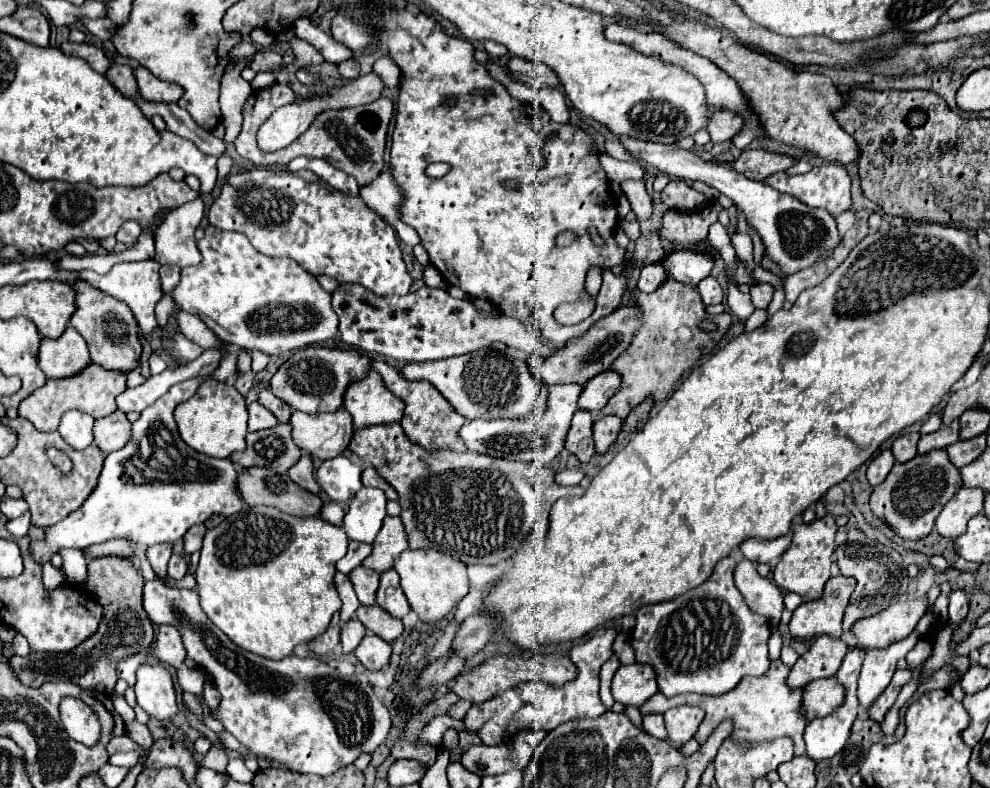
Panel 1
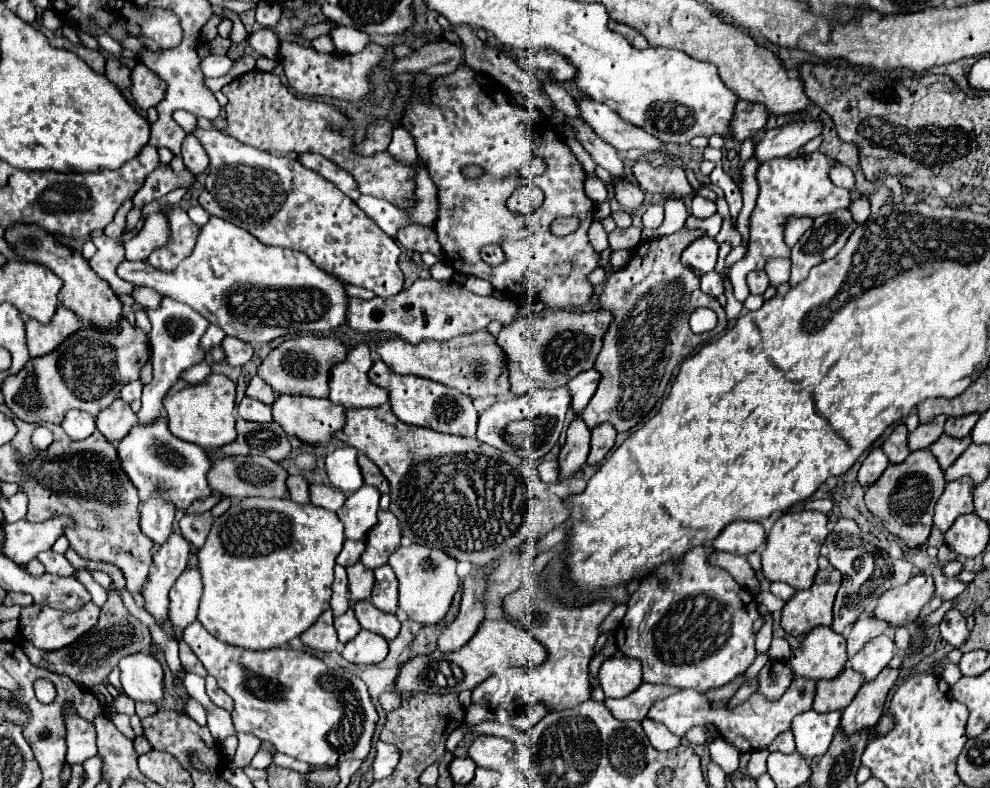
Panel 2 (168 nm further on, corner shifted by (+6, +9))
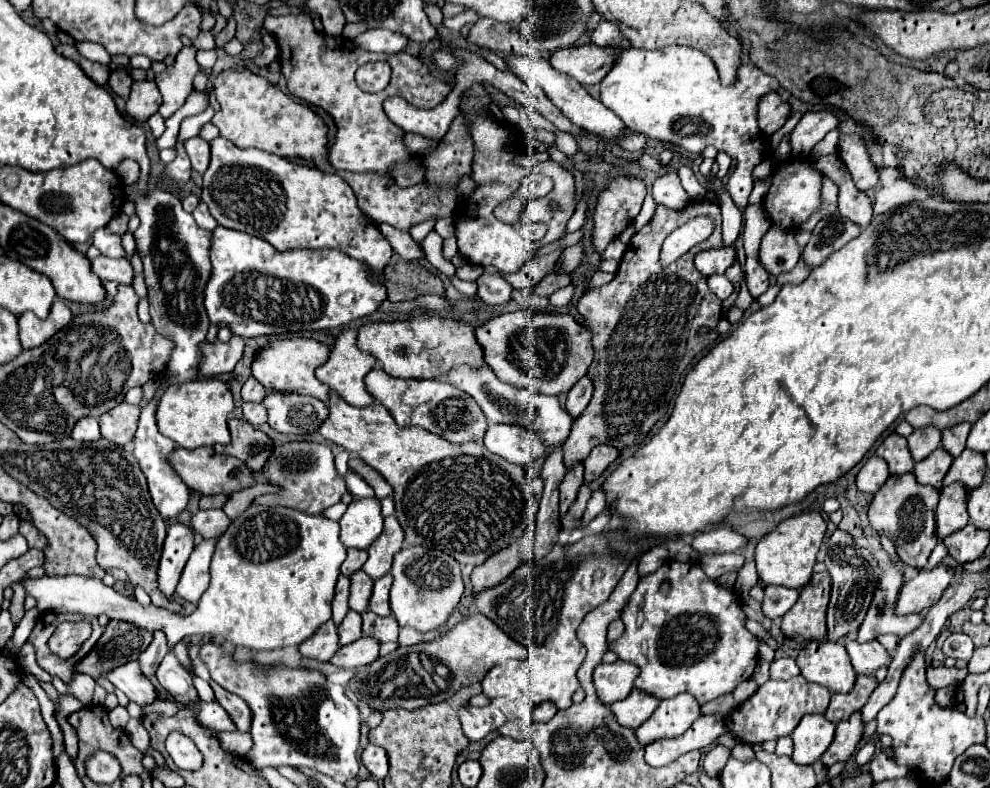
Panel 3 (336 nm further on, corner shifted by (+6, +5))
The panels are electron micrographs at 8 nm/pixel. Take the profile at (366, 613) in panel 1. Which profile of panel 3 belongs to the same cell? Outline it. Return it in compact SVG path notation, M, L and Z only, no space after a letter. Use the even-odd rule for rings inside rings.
M367 610L361 614L361 618L363 618L363 636L371 636L371 638L379 640L381 644L383 642L397 642L399 624L393 616L381 618L375 612Z

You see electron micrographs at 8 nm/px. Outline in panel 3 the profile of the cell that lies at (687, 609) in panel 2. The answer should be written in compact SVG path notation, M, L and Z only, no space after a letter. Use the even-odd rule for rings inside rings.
M669 560L657 572L643 576L637 590L629 596L621 612L621 620L625 624L625 632L621 638L609 642L609 650L615 652L619 660L627 660L641 668L635 688L655 696L657 700L689 692L699 704L711 702L733 692L739 682L749 680L757 666L757 636L743 626L745 614L741 610L741 600L733 590L723 590L715 580L709 580L697 564ZM665 580L669 582L667 596L659 590Z

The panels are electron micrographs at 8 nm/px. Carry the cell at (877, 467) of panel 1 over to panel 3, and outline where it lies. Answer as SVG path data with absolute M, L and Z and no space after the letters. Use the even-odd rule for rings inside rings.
M871 456L857 474L857 488L861 492L875 494L879 492L879 488L885 484L887 478L889 478L889 468L885 460L879 456Z

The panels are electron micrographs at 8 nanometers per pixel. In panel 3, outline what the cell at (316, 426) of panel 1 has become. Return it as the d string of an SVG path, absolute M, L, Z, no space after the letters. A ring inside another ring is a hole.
M269 392L263 400L269 426L283 434L309 434L327 418L327 406L313 396L295 392Z

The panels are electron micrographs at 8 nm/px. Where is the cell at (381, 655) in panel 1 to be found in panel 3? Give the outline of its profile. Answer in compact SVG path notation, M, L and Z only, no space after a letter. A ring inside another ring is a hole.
M363 636L353 644L341 646L329 662L339 668L355 668L355 666L371 664L377 658L379 658L379 642Z

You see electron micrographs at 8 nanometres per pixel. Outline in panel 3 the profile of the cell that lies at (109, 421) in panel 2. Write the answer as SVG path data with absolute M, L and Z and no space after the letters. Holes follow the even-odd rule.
M121 402L119 406L115 406L113 410L105 412L99 418L103 438L107 438L113 444L125 446L135 436L137 418L139 418L139 408L137 406L131 406L127 402Z

